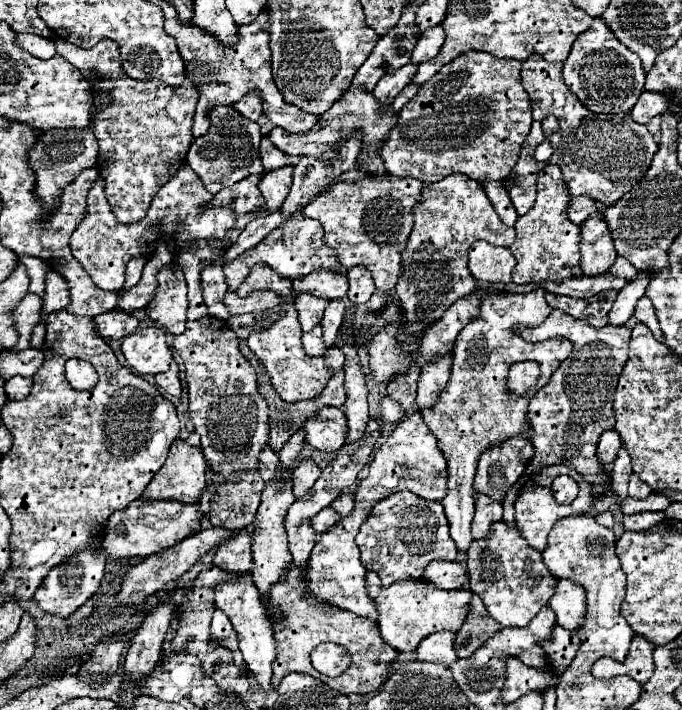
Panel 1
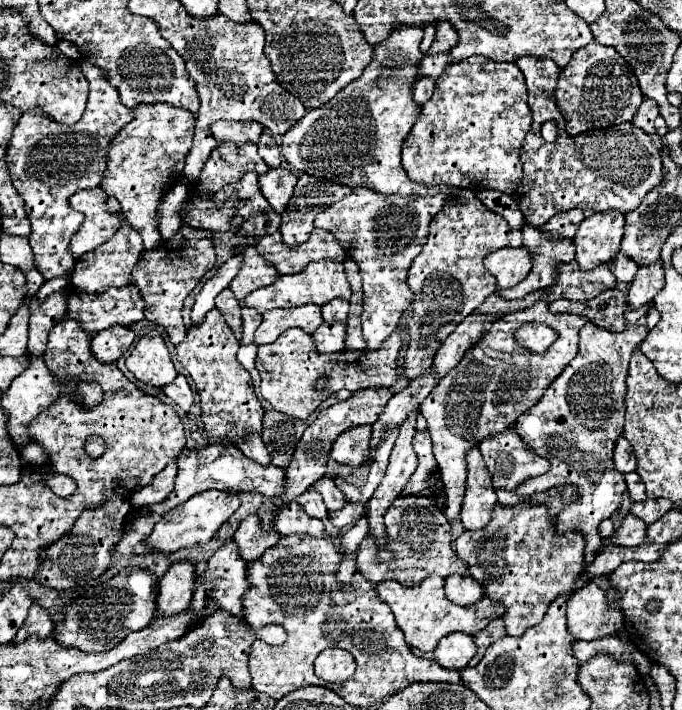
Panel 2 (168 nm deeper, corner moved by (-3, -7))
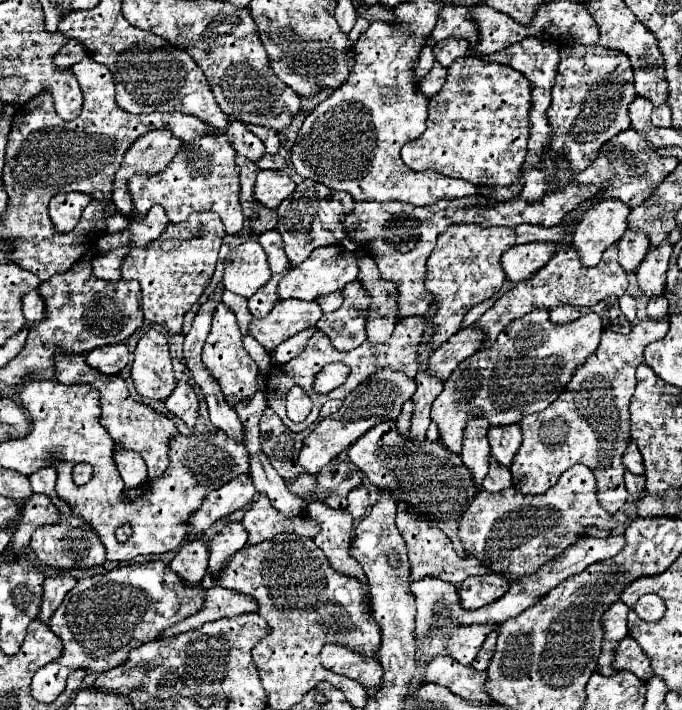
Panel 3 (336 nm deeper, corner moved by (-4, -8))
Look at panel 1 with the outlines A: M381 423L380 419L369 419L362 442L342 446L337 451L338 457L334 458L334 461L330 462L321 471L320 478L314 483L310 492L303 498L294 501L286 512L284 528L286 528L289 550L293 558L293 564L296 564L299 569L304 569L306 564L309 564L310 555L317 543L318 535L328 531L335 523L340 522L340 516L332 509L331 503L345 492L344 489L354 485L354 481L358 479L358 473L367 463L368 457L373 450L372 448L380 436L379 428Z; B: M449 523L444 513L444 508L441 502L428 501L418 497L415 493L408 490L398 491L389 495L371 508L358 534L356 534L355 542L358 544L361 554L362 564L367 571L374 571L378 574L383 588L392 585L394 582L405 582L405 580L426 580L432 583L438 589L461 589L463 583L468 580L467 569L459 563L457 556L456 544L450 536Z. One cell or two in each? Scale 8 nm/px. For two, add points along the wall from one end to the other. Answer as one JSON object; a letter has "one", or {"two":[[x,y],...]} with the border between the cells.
{"A":{"two":[[330,506],[322,508],[308,520],[313,530],[318,534]]},"B":{"two":[[455,561],[435,559],[424,568],[421,577]]}}

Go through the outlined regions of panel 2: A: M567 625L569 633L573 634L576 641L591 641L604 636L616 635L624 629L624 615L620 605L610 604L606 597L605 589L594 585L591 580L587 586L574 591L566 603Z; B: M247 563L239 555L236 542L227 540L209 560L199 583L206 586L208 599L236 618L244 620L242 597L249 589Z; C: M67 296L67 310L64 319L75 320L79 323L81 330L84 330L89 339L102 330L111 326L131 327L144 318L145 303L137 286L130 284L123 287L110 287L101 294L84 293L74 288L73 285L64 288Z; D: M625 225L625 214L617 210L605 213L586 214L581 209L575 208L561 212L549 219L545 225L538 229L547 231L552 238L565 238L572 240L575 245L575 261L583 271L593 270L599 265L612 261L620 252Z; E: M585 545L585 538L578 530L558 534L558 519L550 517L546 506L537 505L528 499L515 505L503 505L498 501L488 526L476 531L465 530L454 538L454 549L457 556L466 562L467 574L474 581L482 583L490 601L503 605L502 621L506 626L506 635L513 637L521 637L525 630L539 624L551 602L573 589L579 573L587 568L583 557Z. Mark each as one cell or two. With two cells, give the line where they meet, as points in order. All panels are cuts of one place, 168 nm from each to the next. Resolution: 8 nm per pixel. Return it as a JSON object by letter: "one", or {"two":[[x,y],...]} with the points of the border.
{"A":"one","B":"one","C":"one","D":{"two":[[587,214],[580,222],[572,239]]},"E":"one"}

